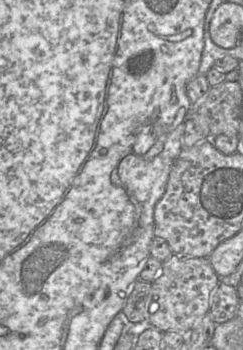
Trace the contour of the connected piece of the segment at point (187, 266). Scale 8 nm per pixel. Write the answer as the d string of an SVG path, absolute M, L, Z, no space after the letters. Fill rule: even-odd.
M173 255L162 263L161 272L151 283L151 301L147 323L161 332L188 334L204 314L209 312L211 297L220 284L208 258Z

